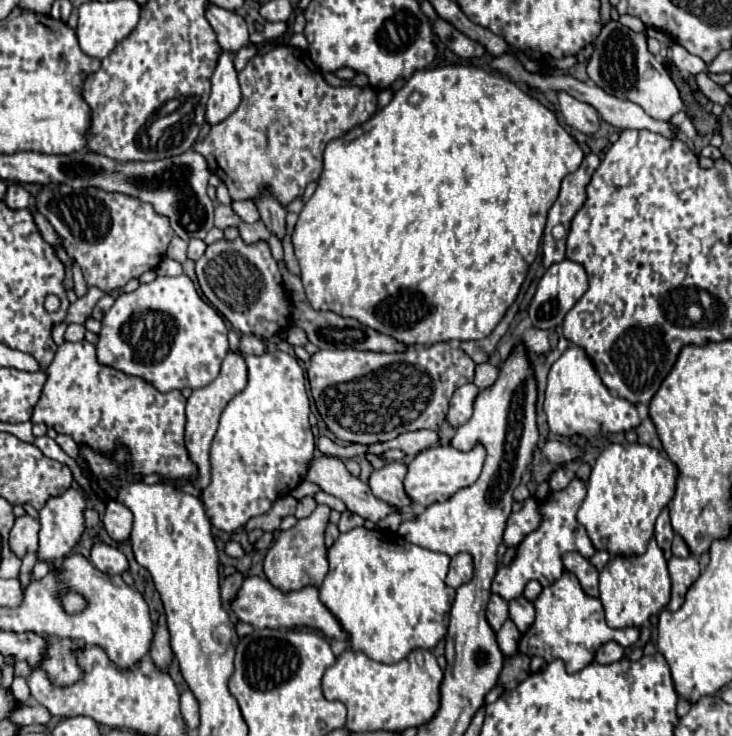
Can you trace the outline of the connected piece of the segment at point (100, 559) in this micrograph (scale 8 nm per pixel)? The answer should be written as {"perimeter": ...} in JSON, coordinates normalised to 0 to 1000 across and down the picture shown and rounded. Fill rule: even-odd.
{"perimeter":[[[128,738],[123,760],[126,760],[126,768],[145,781],[167,781],[169,776],[175,776],[172,754],[145,738]]]}

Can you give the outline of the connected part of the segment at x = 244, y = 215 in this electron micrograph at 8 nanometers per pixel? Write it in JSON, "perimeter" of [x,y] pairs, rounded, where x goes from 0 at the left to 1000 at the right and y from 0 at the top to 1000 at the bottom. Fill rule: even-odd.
{"perimeter":[[[328,273],[328,276],[317,276],[317,284],[328,292],[328,298],[333,298],[336,303],[350,303],[355,298],[352,292],[352,284],[350,284],[350,276],[344,273]]]}

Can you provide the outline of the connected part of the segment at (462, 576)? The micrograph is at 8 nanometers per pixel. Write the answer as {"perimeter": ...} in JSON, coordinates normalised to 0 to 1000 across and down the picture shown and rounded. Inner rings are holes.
{"perimeter":[[[639,751],[620,754],[617,762],[615,762],[615,776],[612,776],[612,784],[609,784],[609,795],[623,800],[623,798],[639,792],[645,787],[645,779],[648,779],[645,754],[639,754]]]}

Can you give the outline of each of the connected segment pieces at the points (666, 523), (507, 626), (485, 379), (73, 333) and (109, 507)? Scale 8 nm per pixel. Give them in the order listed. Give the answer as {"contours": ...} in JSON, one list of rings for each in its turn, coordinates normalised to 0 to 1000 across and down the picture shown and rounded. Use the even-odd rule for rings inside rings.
{"contours":[[[[907,689],[907,694],[899,700],[899,708],[896,708],[896,721],[893,721],[893,730],[902,740],[902,746],[915,754],[915,740],[918,740],[918,730],[921,730],[921,719],[915,713],[915,702],[913,702],[913,689]]],[[[691,844],[683,857],[678,860],[680,865],[680,876],[686,882],[686,887],[694,893],[694,890],[702,890],[705,882],[708,882],[708,871],[710,871],[710,857],[708,852],[699,846],[699,844]]],[[[658,493],[658,496],[650,499],[648,523],[653,523],[656,529],[667,529],[667,526],[672,526],[678,515],[680,515],[680,501],[672,499],[669,493]]],[[[98,439],[98,442],[93,442],[93,447],[87,452],[87,461],[90,463],[112,463],[115,461],[115,452],[117,452],[117,444],[115,442]]],[[[150,678],[145,683],[145,697],[142,697],[139,708],[142,708],[142,716],[145,716],[148,727],[156,735],[172,735],[178,730],[180,697],[169,683],[164,683],[158,678]]]]}

